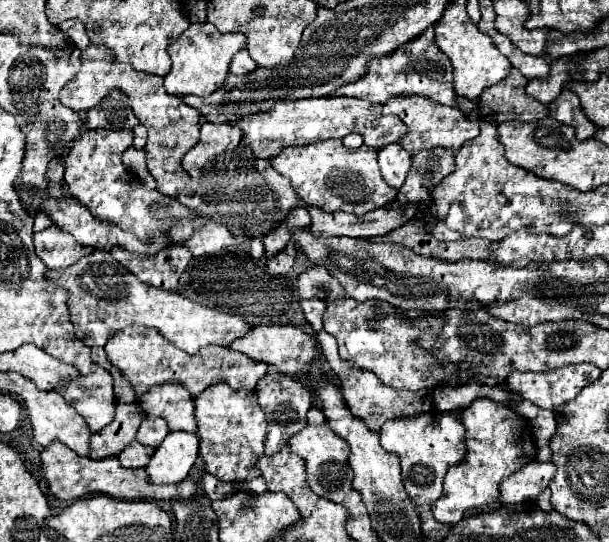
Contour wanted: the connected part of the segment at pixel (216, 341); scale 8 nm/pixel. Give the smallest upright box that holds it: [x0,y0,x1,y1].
[44,249,250,355]

